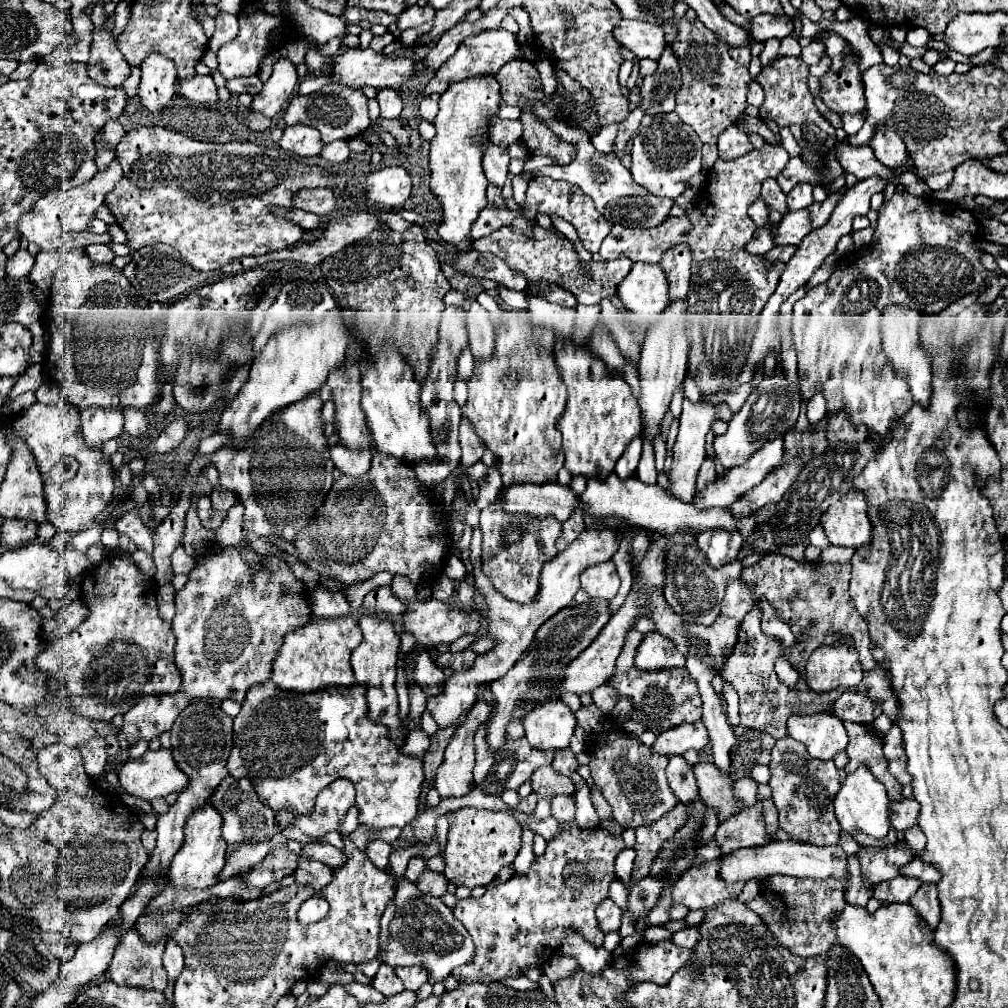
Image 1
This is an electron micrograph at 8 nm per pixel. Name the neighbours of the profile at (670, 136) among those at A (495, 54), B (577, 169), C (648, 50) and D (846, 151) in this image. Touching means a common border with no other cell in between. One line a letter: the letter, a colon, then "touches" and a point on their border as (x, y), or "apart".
A: apart
B: touches (646, 189)
C: apart
D: apart

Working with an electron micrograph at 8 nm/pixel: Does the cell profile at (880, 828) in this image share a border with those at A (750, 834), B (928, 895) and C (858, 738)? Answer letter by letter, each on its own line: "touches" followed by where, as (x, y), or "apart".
A: apart
B: apart
C: touches (875, 777)

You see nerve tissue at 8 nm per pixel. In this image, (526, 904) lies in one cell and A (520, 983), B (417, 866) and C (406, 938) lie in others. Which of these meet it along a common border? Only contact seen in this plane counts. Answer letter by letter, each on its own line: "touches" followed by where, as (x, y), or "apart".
A: touches (510, 977)
B: apart
C: touches (471, 939)

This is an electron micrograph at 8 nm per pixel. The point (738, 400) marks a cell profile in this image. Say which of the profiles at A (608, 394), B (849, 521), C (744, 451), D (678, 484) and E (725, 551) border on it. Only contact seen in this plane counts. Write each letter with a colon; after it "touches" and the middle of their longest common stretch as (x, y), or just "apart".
A: apart
B: apart
C: touches (745, 401)
D: touches (710, 402)
E: apart

